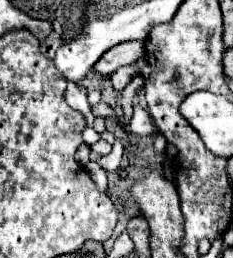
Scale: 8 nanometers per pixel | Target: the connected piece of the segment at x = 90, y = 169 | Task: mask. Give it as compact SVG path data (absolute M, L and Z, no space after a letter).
M89 161L85 166L85 170L89 174L92 181L96 184L101 192L105 192L108 188L108 178L106 171L96 162Z

